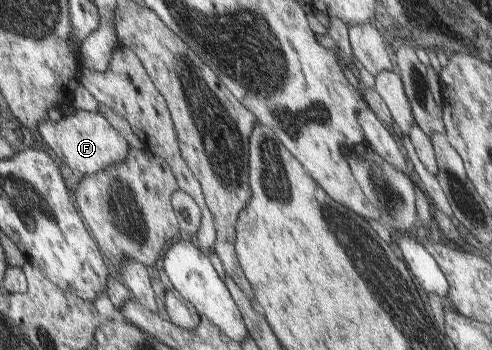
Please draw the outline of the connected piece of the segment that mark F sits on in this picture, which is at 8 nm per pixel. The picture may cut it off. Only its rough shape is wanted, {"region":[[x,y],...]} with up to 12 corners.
{"region":[[76,110],[39,135],[73,171],[125,161],[125,137],[97,113]]}

